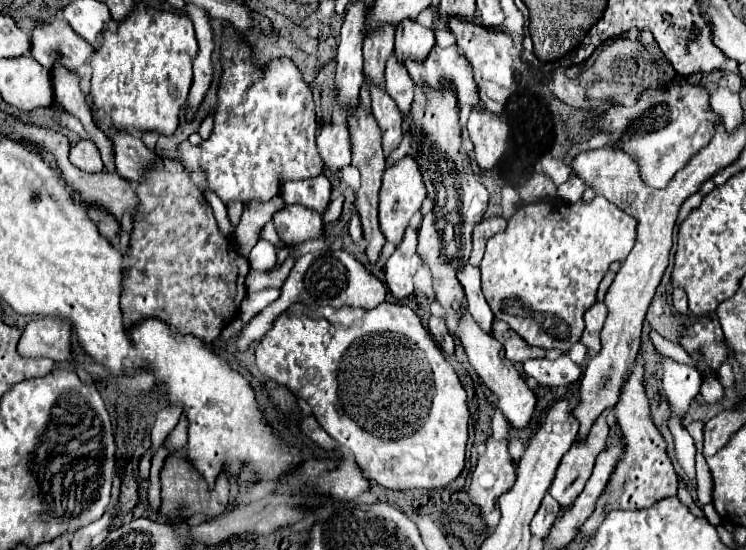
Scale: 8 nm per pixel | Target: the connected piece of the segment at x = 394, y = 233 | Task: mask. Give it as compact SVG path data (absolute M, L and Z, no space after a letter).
M406 156L398 164L394 164L392 168L384 170L382 188L380 188L380 206L378 206L380 214L378 216L380 216L380 228L386 236L386 240L390 240L394 244L398 244L398 240L402 240L402 232L410 224L414 212L422 206L424 196L426 196L426 186L424 186L422 170L412 156Z

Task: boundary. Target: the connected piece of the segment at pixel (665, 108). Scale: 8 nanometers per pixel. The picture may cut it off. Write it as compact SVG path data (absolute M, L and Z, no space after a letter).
M670 82L660 88L646 88L634 106L612 104L600 116L582 122L582 130L598 130L610 136L610 146L634 158L640 168L640 178L646 186L664 188L672 176L682 170L694 154L710 144L716 124L722 122L710 106L710 92L704 86Z

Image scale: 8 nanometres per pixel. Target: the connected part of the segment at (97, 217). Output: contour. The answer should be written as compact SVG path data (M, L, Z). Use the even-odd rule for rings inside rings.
M88 210L88 214L90 214L92 222L96 222L100 234L102 234L106 240L114 242L114 240L120 236L120 224L118 224L110 214L106 214L106 212L102 212L102 210Z

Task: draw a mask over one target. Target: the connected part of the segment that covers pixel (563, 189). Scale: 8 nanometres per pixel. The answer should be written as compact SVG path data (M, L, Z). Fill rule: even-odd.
M572 176L564 184L558 186L558 198L562 198L564 202L574 204L574 202L580 200L580 196L582 196L584 190L586 190L586 186L582 184L582 180L578 180L576 176Z

